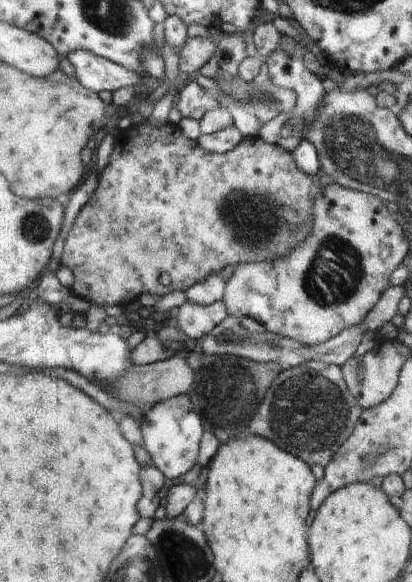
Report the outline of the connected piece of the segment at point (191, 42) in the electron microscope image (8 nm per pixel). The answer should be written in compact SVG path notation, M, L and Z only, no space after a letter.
M202 36L187 37L178 51L180 70L188 76L199 71L214 55L215 50L216 45L209 38Z

